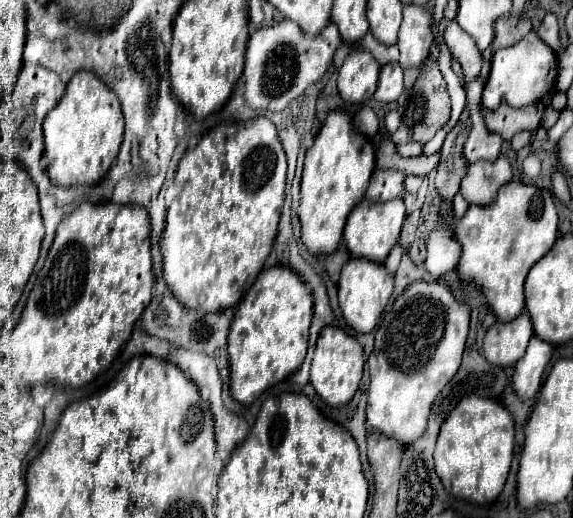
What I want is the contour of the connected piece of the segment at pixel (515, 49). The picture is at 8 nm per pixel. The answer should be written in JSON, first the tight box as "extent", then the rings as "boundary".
{"extent":[481,31,557,111],"boundary":[[[533,31],[527,33],[519,43],[507,49],[495,51],[491,59],[491,73],[483,89],[481,107],[487,111],[495,111],[501,105],[509,105],[515,109],[523,109],[543,101],[557,85],[557,57]]]}

